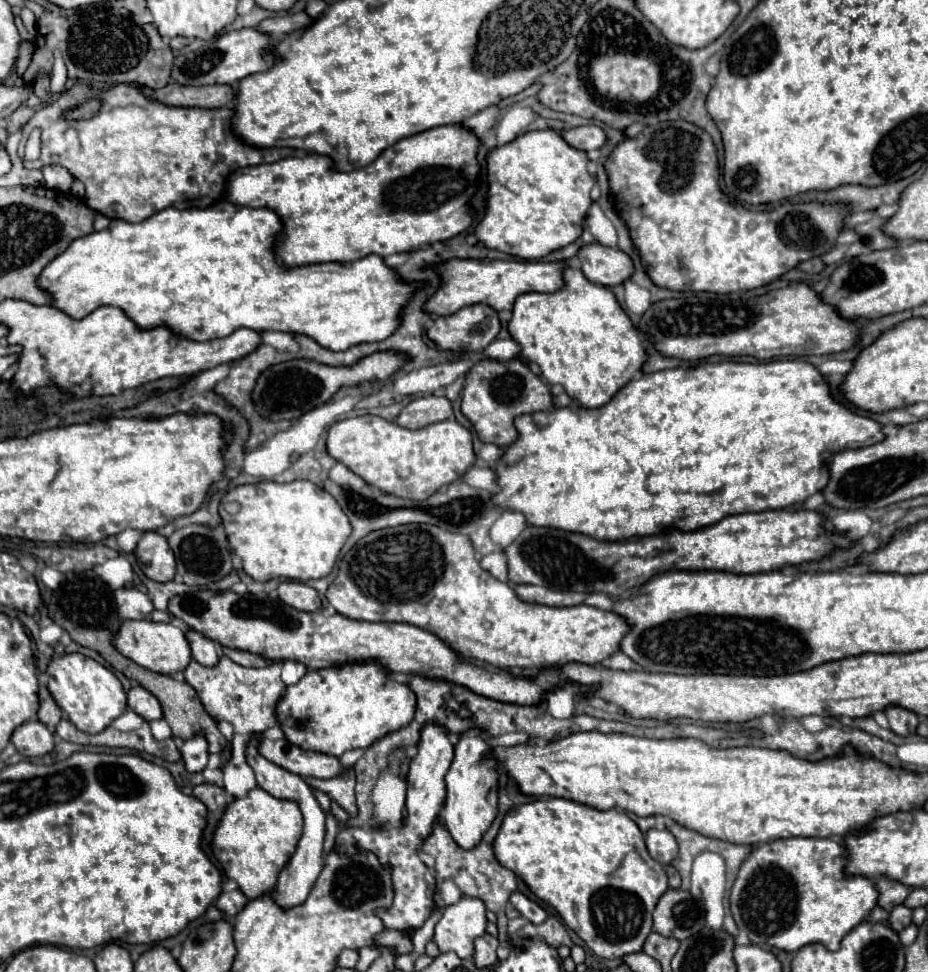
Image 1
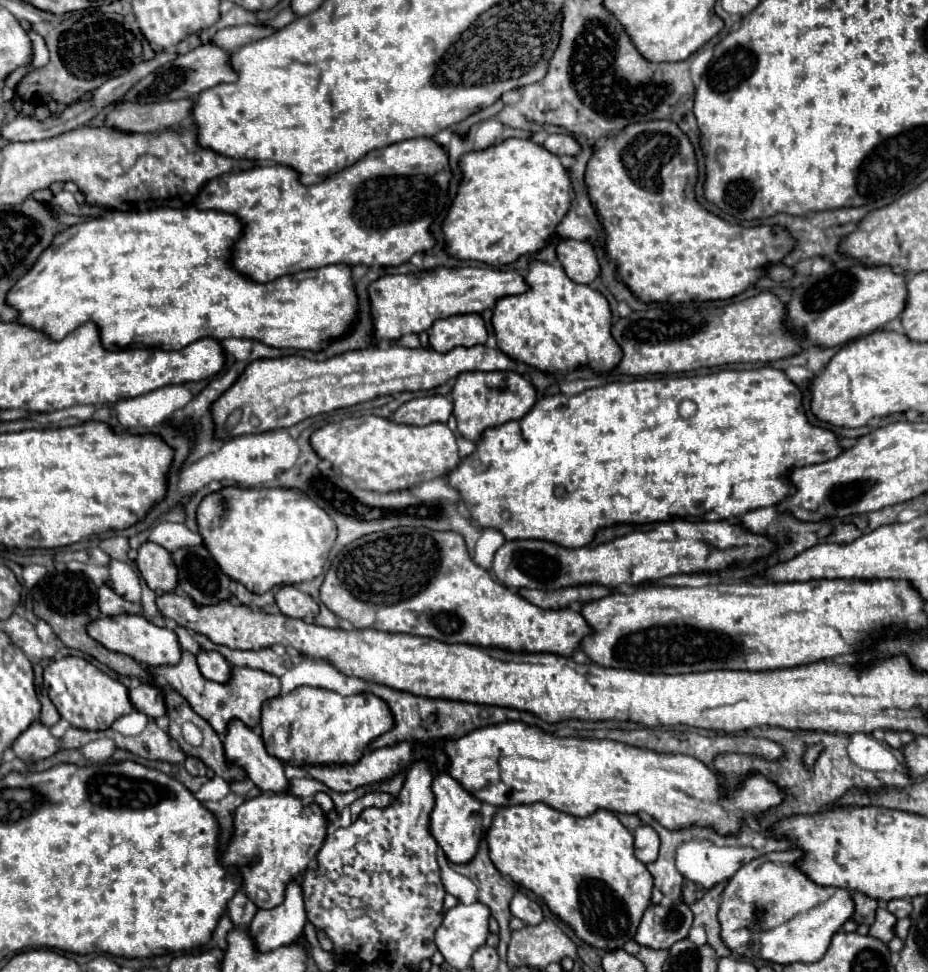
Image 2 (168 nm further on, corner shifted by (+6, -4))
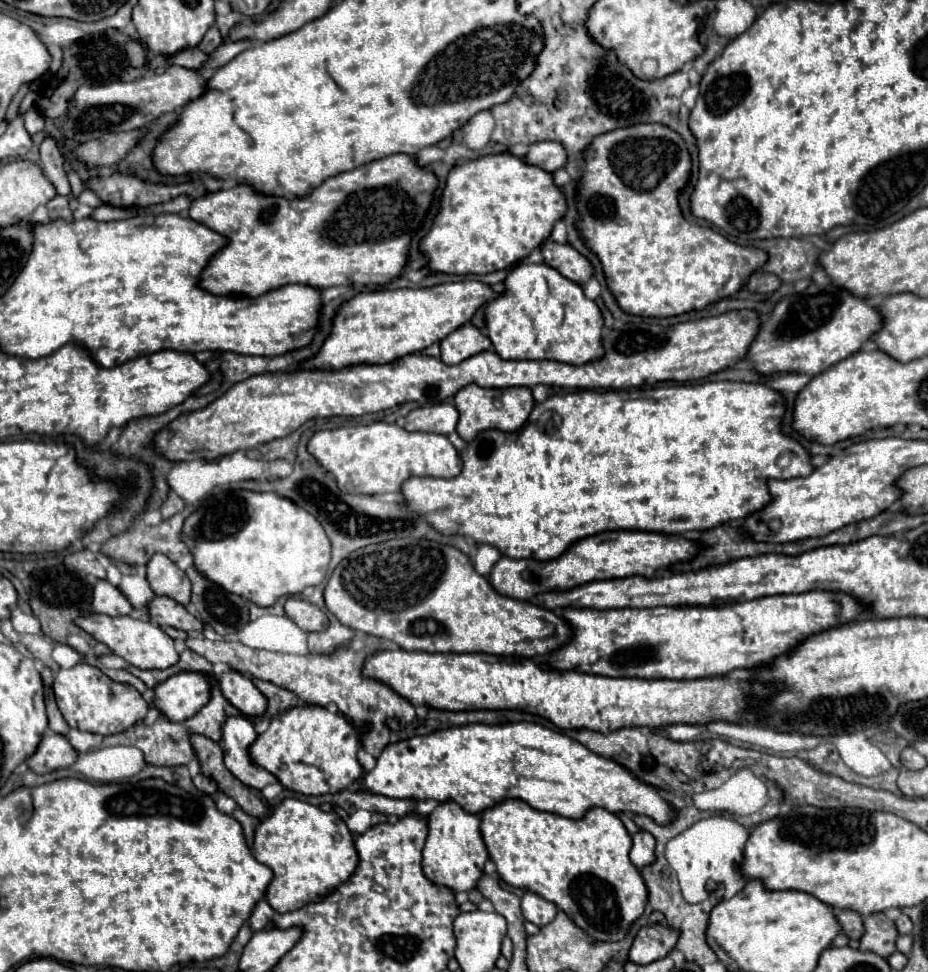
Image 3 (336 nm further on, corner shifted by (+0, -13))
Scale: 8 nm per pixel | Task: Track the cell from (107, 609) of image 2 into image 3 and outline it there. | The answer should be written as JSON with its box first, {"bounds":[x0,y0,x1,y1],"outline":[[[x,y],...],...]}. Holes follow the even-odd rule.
{"bounds":[92,579,132,615],"outline":[[[100,579],[96,585],[94,585],[94,591],[92,591],[92,609],[96,613],[104,613],[104,615],[130,615],[132,613],[132,605],[130,601],[114,587],[110,585],[108,581]]]}

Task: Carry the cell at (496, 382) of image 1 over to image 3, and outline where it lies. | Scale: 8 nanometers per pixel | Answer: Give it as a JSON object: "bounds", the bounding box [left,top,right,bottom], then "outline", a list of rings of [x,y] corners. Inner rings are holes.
{"bounds":[454,385,534,441],"outline":[[[466,385],[464,389],[460,389],[454,397],[454,405],[460,413],[456,431],[464,441],[472,441],[480,431],[486,429],[500,429],[500,431],[518,431],[532,407],[534,407],[534,397],[532,391],[528,387],[506,387],[506,389],[484,389],[480,385]]]}

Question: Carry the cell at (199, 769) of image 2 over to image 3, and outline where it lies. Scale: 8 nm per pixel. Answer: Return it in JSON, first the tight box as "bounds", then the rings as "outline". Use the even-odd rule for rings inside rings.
{"bounds":[194,773,218,795],"outline":[[[202,773],[194,777],[194,785],[196,785],[196,789],[198,789],[198,791],[202,791],[202,793],[206,793],[206,795],[214,795],[214,793],[216,793],[216,789],[218,789],[218,787],[216,787],[216,783],[214,783],[212,779],[204,777]]]}

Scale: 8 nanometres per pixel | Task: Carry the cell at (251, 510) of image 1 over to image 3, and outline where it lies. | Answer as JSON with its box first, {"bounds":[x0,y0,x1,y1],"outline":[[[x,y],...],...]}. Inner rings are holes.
{"bounds":[180,489,330,607],"outline":[[[246,489],[224,491],[206,497],[184,521],[180,539],[194,557],[194,567],[228,593],[236,593],[258,607],[270,607],[284,595],[298,595],[308,585],[320,585],[330,563],[330,543],[324,529],[308,511],[276,493],[256,493]]]}

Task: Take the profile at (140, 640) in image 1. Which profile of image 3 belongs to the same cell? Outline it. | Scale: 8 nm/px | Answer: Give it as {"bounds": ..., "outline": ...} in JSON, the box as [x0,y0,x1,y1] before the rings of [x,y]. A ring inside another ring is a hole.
{"bounds":[74,613,178,669],"outline":[[[90,613],[82,615],[74,621],[78,627],[82,627],[86,633],[90,633],[96,641],[104,643],[110,647],[112,653],[120,655],[126,663],[140,667],[140,669],[164,669],[176,663],[178,653],[174,649],[174,641],[154,623],[134,619],[130,615],[124,617],[110,617],[110,615],[100,615],[100,613]]]}

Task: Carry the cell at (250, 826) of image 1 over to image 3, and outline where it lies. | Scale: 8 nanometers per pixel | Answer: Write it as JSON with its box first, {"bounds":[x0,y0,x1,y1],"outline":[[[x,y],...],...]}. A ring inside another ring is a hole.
{"bounds":[254,797,358,913],"outline":[[[288,797],[266,817],[254,839],[254,857],[274,871],[266,901],[278,913],[296,911],[308,903],[322,901],[338,885],[346,883],[358,867],[354,835],[336,813],[326,813],[316,805]]]}

